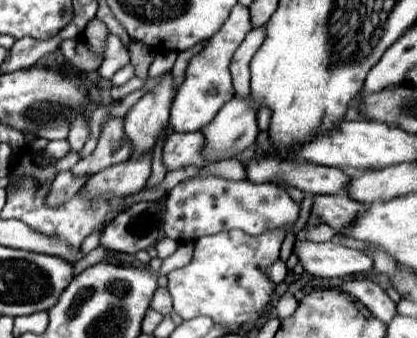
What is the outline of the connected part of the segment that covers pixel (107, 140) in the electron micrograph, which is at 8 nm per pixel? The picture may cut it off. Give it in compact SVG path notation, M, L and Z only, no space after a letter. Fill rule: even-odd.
M110 119L104 125L104 131L100 135L100 141L98 141L98 147L94 149L94 153L90 157L78 161L72 167L72 175L74 177L90 177L102 169L108 169L110 165L130 159L130 153L132 153L132 145L124 137L122 119Z

